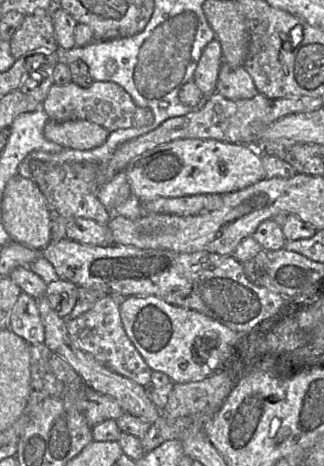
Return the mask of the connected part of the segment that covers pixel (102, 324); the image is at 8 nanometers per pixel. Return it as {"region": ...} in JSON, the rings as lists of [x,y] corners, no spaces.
{"region":[[[105,295],[94,306],[74,319],[66,319],[66,329],[74,344],[98,362],[143,387],[151,384],[152,370],[127,336],[120,315],[120,301]]]}

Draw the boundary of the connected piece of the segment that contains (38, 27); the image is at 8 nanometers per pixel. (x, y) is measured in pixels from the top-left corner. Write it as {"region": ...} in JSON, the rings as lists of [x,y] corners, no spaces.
{"region":[[[52,12],[26,15],[9,44],[16,59],[26,56],[29,52],[56,52],[59,45],[52,22]]]}

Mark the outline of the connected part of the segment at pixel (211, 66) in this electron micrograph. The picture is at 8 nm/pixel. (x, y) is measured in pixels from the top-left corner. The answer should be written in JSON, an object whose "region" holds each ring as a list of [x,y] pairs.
{"region":[[[213,39],[203,49],[192,80],[205,96],[216,91],[217,79],[222,65],[222,50],[220,42]]]}

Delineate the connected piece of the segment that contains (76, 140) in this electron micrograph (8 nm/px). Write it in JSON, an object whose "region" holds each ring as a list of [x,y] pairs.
{"region":[[[49,120],[43,134],[47,140],[63,148],[90,150],[101,146],[106,141],[109,131],[86,120]]]}

